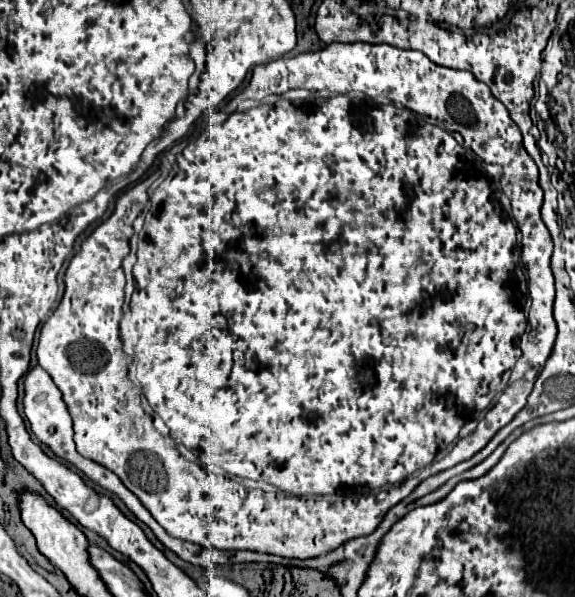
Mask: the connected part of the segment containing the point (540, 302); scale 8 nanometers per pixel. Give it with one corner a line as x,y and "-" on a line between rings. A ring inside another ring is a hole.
335,42
335,43
331,43
331,45
327,45
327,47
325,47
325,49
319,49
319,51
309,51
309,53
301,53
301,55
295,55
295,57
291,57
291,58
289,58
289,57
282,57
282,58
280,58
280,59
278,59
278,60
276,60
276,61
273,61
273,62
271,62
271,63
268,63
268,64
266,64
266,65
259,65
259,66
257,66
257,67
256,67
256,68
255,68
255,71
261,71
261,69
259,69
259,67
265,67
265,71
275,71
275,65
283,65
283,85
287,85
287,87
285,87
285,89
283,89
283,93
282,93
282,94
281,94
281,95
279,95
279,93
271,93
271,91
257,91
257,89
253,89
253,87
251,87
251,80
250,80
250,82
249,82
249,84
248,84
248,86
247,86
247,88
245,88
245,89
244,89
244,90
243,90
243,91
240,91
240,92
239,92
239,94
237,94
237,95
236,95
236,96
235,96
235,97
234,97
234,98
233,98
233,100
231,100
231,101
230,101
230,103
229,103
229,104
228,104
228,109
227,109
227,111
226,111
226,112
227,112
227,113
229,113
229,114
232,114
232,113
233,113
233,115
231,115
231,117
229,117
229,119
227,119
227,121
225,121
225,123
223,123
223,125
213,125
213,127
209,127
209,129
207,129
207,131
205,131
205,133
203,133
203,135
201,135
201,137
199,137
199,139
197,139
197,141
193,141
193,143
189,143
189,145
187,145
187,147
185,147
185,149
183,149
183,151
181,151
181,153
179,153
179,155
177,155
177,163
175,163
175,165
173,165
173,169
171,169
171,171
169,171
169,175
167,175
167,179
165,179
165,181
163,181
163,183
161,183
161,185
159,185
159,187
157,187
157,189
155,189
155,193
153,193
153,195
151,195
151,205
148,205
148,202
147,202
147,201
149,201
149,195
147,195
147,189
149,189
149,185
151,185
151,183
153,183
153,181
155,181
155,180
156,180
156,179
158,179
158,178
159,178
159,176
160,176
160,170
157,170
157,171
155,171
155,172
153,172
153,173
151,173
151,174
150,174
150,176
148,176
148,177
147,177
147,179
143,179
143,181
139,181
139,183
137,183
137,185
133,185
133,187
131,187
131,189
127,189
127,191
125,191
125,193
121,193
121,195
119,195
119,197
125,197
125,207
119,207
119,197
117,197
117,201
115,201
115,209
113,209
113,213
111,213
111,217
109,217
109,219
105,219
105,221
103,221
103,223
101,223
101,225
97,225
97,229
95,229
95,231
93,231
93,233
91,233
91,235
89,235
89,237
85,237
85,239
83,239
83,243
81,243
81,247
79,247
79,251
77,251
77,253
75,253
75,255
73,255
73,259
71,259
71,263
69,263
69,267
67,267
67,271
65,271
65,279
63,279
63,281
65,281
65,293
63,293
63,299
61,299
61,303
59,303
59,307
57,307
57,309
55,309
55,311
53,311
53,315
51,315
51,317
49,317
49,319
47,319
47,321
45,321
45,323
43,323
43,329
41,329
41,337
39,337
39,339
41,339
41,341
39,341
39,349
37,349
37,357
39,357
39,365
41,365
41,367
43,367
43,369
45,369
45,371
47,371
47,373
49,373
49,375
51,375
51,379
53,379
53,381
55,381
55,385
57,385
57,387
59,387
59,389
61,389
61,393
63,393
63,401
65,401
65,403
67,403
67,407
69,407
69,413
71,413
71,417
73,417
73,427
75,427
75,443
77,443
77,451
79,451
79,453
81,453
81,455
83,455
83,457
87,457
87,459
91,459
91,461
95,461
95,463
101,463
101,465
103,465
103,467
107,467
107,469
111,469
111,471
113,471
113,473
115,473
115,475
117,475
117,477
119,477
119,479
121,479
121,481
123,481
123,485
125,485
125,487
127,487
127,489
129,489
129,491
133,491
133,493
135,493
135,495
137,495
137,497
139,497
139,499
141,499
141,503
145,503
145,507
147,507
147,509
149,509
149,511
151,511
151,515
153,515
153,517
155,517
155,521
157,521
157,523
159,523
159,525
161,525
161,527
163,527
163,529
165,529
165,531
167,531
167,533
169,533
169,535
173,535
173,537
179,537
179,539
185,539
185,541
191,541
191,543
199,543
199,545
203,545
203,547
217,547
217,549
247,549
247,551
259,551
259,553
271,553
271,555
279,555
279,557
291,557
291,559
311,559
311,557
319,557
319,555
325,555
325,553
331,553
331,551
333,551
333,549
337,549
337,547
339,547
339,545
343,545
343,543
345,543
345,541
349,541
349,539
355,539
355,537
363,537
363,535
371,535
371,533
373,533
373,531
375,531
375,529
377,529
377,525
379,525
379,523
381,523
381,521
383,521
383,517
385,517
385,513
387,513
387,511
389,511
389,509
391,509
391,507
393,507
393,505
397,505
397,503
399,503
399,501
401,501
401,499
405,499
405,497
407,497
407,495
409,495
409,493
411,493
411,491
413,491
413,489
415,489
415,487
417,487
417,485
419,485
419,483
421,483
421,481
423,481
423,479
427,479
427,477
429,477
429,475
435,475
435,473
439,473
439,471
445,471
445,469
449,469
449,467
453,467
453,465
457,465
457,463
461,463
461,461
465,461
465,459
469,459
469,457
473,457
473,455
475,455
475,453
477,453
477,451
481,451
481,449
483,449
483,447
485,447
485,445
487,445
487,443
489,443
489,439
491,439
491,437
493,437
493,435
495,435
495,433
497,433
497,431
499,431
499,429
501,429
501,427
505,427
505,425
507,425
507,423
511,423
511,421
513,421
513,417
515,417
515,415
517,415
517,413
519,413
519,411
521,411
521,409
523,409
523,407
525,407
525,403
527,403
527,391
529,391
529,393
531,393
531,389
533,389
533,385
535,385
535,379
537,379
537,377
539,377
539,373
541,373
541,369
543,369
543,365
545,365
545,361
547,361
547,357
549,357
549,355
551,355
551,349
553,349
553,343
555,343
555,337
557,337
557,325
555,325
555,319
553,319
553,301
555,301
555,281
553,281
553,273
551,273
551,265
549,265
549,259
551,259
551,253
553,253
553,241
551,241
551,235
549,235
549,231
547,231
547,227
545,227
545,223
543,223
543,219
541,219
541,213
539,213
539,209
541,209
541,203
543,203
543,191
541,191
541,187
539,187
539,183
537,183
537,181
539,181
539,173
537,173
537,165
535,165
535,163
533,163
533,159
531,159
531,157
529,157
529,153
527,153
527,151
525,151
525,147
523,147
523,143
521,143
521,131
519,131
519,127
517,127
517,125
515,125
515,121
513,121
513,119
511,119
511,117
509,117
509,111
507,111
507,107
505,107
505,105
503,105
503,103
501,103
501,101
499,101
499,99
495,99
495,97
493,97
493,93
491,93
491,89
489,89
489,87
487,87
487,85
485,85
485,83
481,83
481,81
477,81
477,79
475,79
475,77
473,77
473,75
471,75
471,73
467,73
467,71
453,71
453,69
449,69
449,67
439,67
439,65
435,65
435,63
433,63
433,61
429,61
429,59
427,59
427,57
425,57
425,55
423,55
423,53
417,53
417,51
401,51
401,49
397,49
397,47
393,47
393,45
385,45
385,43
381,43
381,45
371,45
371,43
365,43
365,42
355,42
355,43
339,43
339,42
-
375,97
387,97
387,99
389,99
389,101
393,101
393,103
401,103
401,105
403,105
403,107
395,107
395,105
391,105
391,103
385,103
385,105
383,105
383,103
377,103
377,101
373,101
373,99
375,99
-
237,101
238,101
238,104
245,104
245,112
239,112
239,111
236,111
236,107
237,107
-
417,113
419,113
419,115
427,115
427,117
433,117
433,119
437,119
437,121
439,121
439,123
441,123
441,125
443,125
443,127
445,127
445,129
449,129
449,131
457,131
457,133
461,133
461,137
463,137
463,139
465,139
465,147
467,147
467,149
471,149
471,151
473,151
473,153
475,153
475,155
477,155
477,157
473,157
473,153
469,153
469,151
467,151
467,149
463,149
463,147
461,147
461,145
459,145
459,143
457,143
457,141
455,141
455,137
453,137
453,135
451,135
451,133
449,133
449,131
445,131
445,129
441,129
441,127
437,127
437,125
431,125
431,123
427,123
427,121
425,121
425,119
421,119
421,117
419,117
419,115
417,115
-
479,157
481,157
481,159
483,159
483,161
485,161
485,163
497,163
497,165
501,165
501,167
503,167
503,179
501,179
501,185
503,185
503,193
505,193
505,195
507,195
507,197
509,197
509,201
511,201
511,213
513,213
513,217
515,217
515,221
517,221
517,227
519,227
519,231
521,231
521,235
522,235
522,242
521,242
521,261
519,261
519,251
517,251
517,242
516,242
516,240
517,240
517,239
516,239
516,234
517,234
517,228
516,228
516,226
515,226
515,225
513,225
513,221
511,221
511,217
509,217
509,215
507,215
507,213
505,213
505,211
503,211
503,207
501,207
501,203
499,203
499,199
497,199
497,195
495,195
495,185
493,185
493,179
491,179
491,177
489,177
489,175
487,175
487,171
485,171
485,165
483,165
483,161
481,161
481,159
479,159
-
145,203
147,203
147,204
146,204
146,206
145,206
145,208
144,208
144,210
149,210
149,213
147,213
147,215
145,215
145,225
143,225
143,226
134,226
134,230
135,230
135,232
134,232
134,235
133,235
133,221
135,221
135,217
137,217
137,215
139,215
139,213
141,213
141,211
143,211
143,205
145,205
-
142,227
143,227
143,229
145,229
145,237
149,237
149,243
138,243
138,232
139,232
139,231
140,231
140,230
141,230
141,231
143,231
143,229
142,229
-
521,263
522,263
522,264
523,264
523,266
525,266
525,269
527,269
527,275
529,275
529,295
531,295
531,313
529,313
529,325
531,325
531,331
529,331
529,341
527,341
527,343
523,343
523,345
521,345
521,349
519,349
519,341
521,341
521,333
523,333
523,331
525,331
525,325
527,325
527,319
525,319
525,299
527,299
527,285
525,285
525,283
523,283
523,277
521,277
521,271
519,271
519,265
521,265
-
121,313
125,313
125,345
127,345
127,347
129,347
129,349
133,349
133,353
131,353
131,351
129,351
129,359
131,359
131,363
133,363
133,365
135,365
135,367
137,367
137,375
135,375
135,377
137,377
137,381
129,381
129,377
127,377
127,357
125,357
125,353
123,353
123,349
121,349
121,337
119,337
119,321
121,321
121,323
123,323
123,319
121,319
-
525,373
529,373
529,383
527,383
527,379
525,379
525,377
521,377
521,375
525,375
-
497,393
501,393
501,397
499,397
499,401
497,401
497,403
495,403
495,405
493,405
493,407
491,407
491,409
489,409
489,411
487,411
487,413
485,413
485,415
483,415
483,419
479,419
479,417
481,417
481,411
485,411
485,409
487,409
487,407
489,407
489,405
491,405
491,401
493,401
493,397
495,397
495,395
497,395
-
119,413
125,413
125,423
119,423
-
471,419
479,419
479,423
477,423
477,429
475,429
475,431
473,431
473,433
471,433
471,435
467,435
467,437
463,437
463,439
459,439
459,441
457,441
457,443
455,443
455,445
451,445
451,443
453,443
453,441
455,441
455,439
457,439
457,437
459,437
459,431
461,431
461,429
463,429
463,425
465,425
465,421
467,421
467,423
469,423
469,421
471,421

